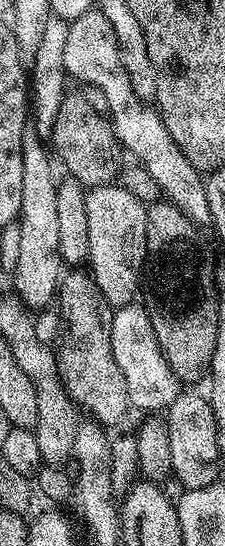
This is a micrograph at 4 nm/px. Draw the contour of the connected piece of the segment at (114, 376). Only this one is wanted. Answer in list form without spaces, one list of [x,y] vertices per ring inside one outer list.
[[[70,271],[61,278],[56,296],[56,308],[62,316],[62,342],[56,345],[58,355],[58,374],[68,391],[68,395],[73,399],[83,414],[86,413],[91,422],[102,427],[111,427],[122,416],[126,409],[131,408],[128,399],[128,386],[124,384],[124,374],[120,367],[116,367],[116,359],[112,355],[112,319],[114,318],[115,306],[100,295],[100,287],[96,287],[93,277],[86,271]]]

